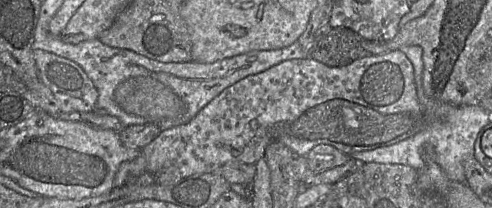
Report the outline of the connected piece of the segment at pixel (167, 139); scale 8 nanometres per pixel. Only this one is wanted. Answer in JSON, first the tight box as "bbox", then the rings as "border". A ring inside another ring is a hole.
{"bbox":[114,49,459,188],"border":[[[399,49],[391,50],[382,55],[364,57],[345,67],[327,66],[309,56],[302,59],[291,59],[283,61],[264,72],[248,76],[238,81],[237,83],[226,88],[205,107],[203,107],[188,123],[162,131],[158,137],[156,137],[150,144],[146,145],[140,151],[136,158],[121,163],[114,177],[114,188],[122,187],[129,181],[140,177],[143,174],[153,175],[155,182],[158,184],[169,184],[178,179],[194,174],[218,172],[221,166],[232,160],[255,164],[257,161],[264,158],[267,147],[275,142],[287,146],[298,156],[306,156],[315,146],[321,144],[332,145],[347,155],[361,151],[374,150],[379,147],[394,145],[414,136],[424,130],[430,121],[442,120],[442,118],[447,116],[447,110],[454,110],[457,108],[459,108],[459,106],[447,103],[437,103],[437,105],[433,105],[432,110],[427,110],[427,112],[425,112],[425,109],[418,100],[413,65],[405,53]]]}

